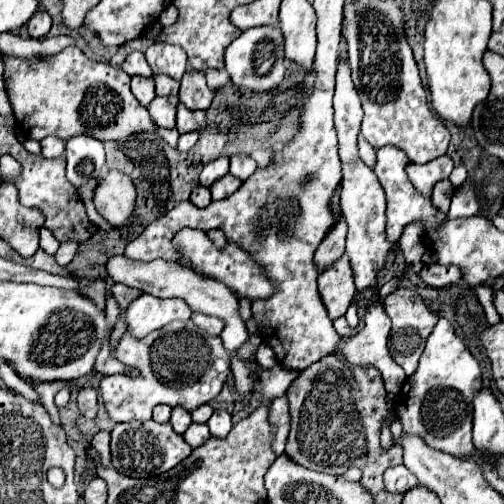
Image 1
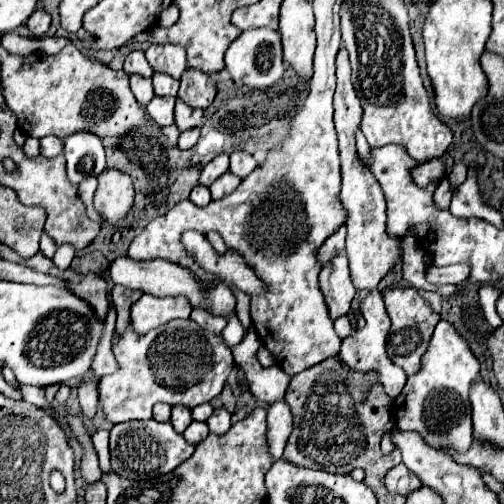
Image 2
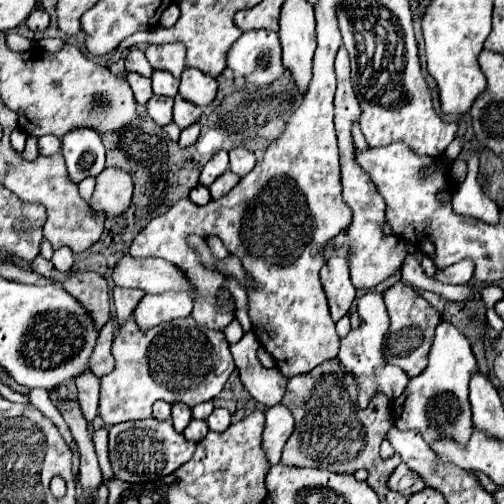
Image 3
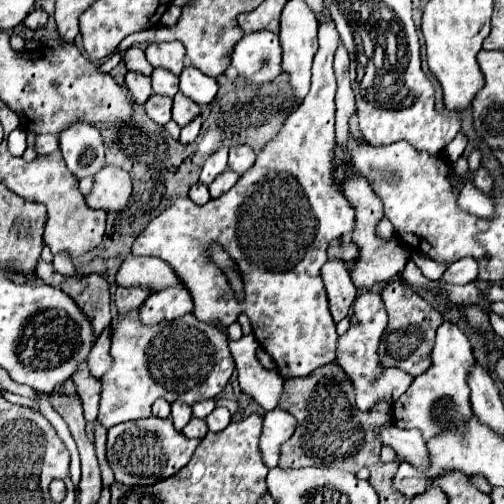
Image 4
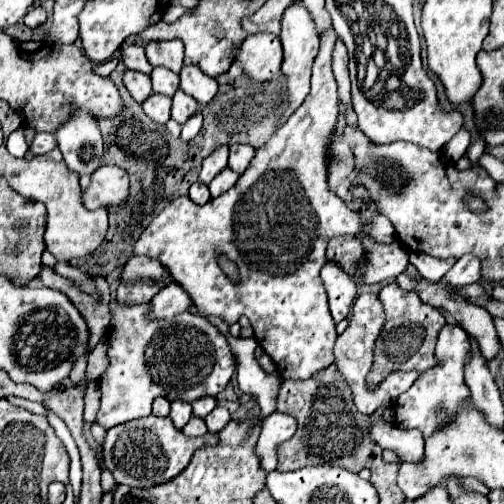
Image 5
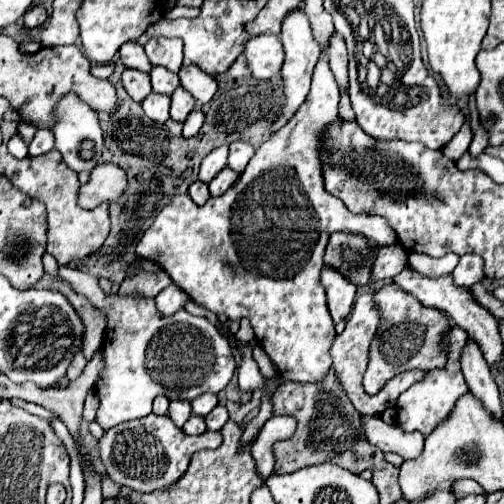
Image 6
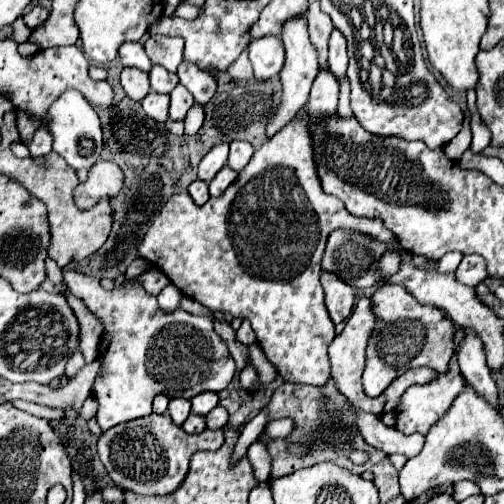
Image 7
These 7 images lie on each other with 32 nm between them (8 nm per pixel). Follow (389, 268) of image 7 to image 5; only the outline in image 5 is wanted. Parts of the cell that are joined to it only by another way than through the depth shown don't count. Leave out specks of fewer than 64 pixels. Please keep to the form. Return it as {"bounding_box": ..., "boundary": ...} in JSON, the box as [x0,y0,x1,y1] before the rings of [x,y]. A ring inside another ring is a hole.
{"bounding_box":[358,232,408,284],"boundary":[[[364,232],[358,234],[358,238],[368,250],[368,268],[364,270],[364,278],[360,278],[360,284],[390,282],[406,270],[408,248],[404,248],[400,240],[394,240],[392,244],[378,244]]]}

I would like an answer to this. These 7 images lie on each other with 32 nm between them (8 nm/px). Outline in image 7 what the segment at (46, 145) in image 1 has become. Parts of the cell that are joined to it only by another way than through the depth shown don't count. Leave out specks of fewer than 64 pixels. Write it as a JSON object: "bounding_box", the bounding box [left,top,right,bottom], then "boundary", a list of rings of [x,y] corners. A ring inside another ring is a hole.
{"bounding_box":[28,126,52,156],"boundary":[[[40,126],[34,132],[34,138],[32,138],[32,142],[30,142],[28,148],[30,148],[32,156],[44,156],[44,154],[52,152],[52,134],[44,126]]]}

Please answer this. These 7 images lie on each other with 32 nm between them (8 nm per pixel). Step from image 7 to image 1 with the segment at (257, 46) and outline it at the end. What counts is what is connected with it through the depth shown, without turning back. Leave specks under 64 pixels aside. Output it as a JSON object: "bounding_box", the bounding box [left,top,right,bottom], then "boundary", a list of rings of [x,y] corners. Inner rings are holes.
{"bounding_box":[226,26,284,92],"boundary":[[[260,26],[244,30],[226,50],[226,72],[236,86],[244,86],[254,92],[266,92],[276,88],[284,78],[284,38],[278,26]]]}

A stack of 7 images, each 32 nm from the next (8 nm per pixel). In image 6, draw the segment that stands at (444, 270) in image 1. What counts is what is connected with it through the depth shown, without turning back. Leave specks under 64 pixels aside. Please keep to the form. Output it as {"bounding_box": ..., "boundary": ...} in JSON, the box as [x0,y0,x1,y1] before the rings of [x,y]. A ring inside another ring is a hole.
{"bounding_box":[452,254,484,286],"boundary":[[[464,254],[452,272],[452,278],[460,286],[474,286],[484,278],[484,260],[476,254]]]}

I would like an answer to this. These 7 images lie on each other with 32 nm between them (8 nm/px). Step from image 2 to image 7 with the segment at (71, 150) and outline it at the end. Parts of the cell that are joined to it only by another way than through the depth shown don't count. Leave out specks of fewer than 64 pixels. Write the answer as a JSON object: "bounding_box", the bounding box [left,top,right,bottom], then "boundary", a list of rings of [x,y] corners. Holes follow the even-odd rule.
{"bounding_box":[44,90,102,170],"boundary":[[[76,90],[62,92],[58,96],[58,100],[48,108],[44,126],[50,130],[50,134],[54,138],[52,150],[58,152],[68,162],[70,168],[88,170],[92,164],[96,164],[100,160],[100,152],[102,152],[100,120],[98,120],[96,110],[88,104],[88,100],[80,92],[76,92]]]}

